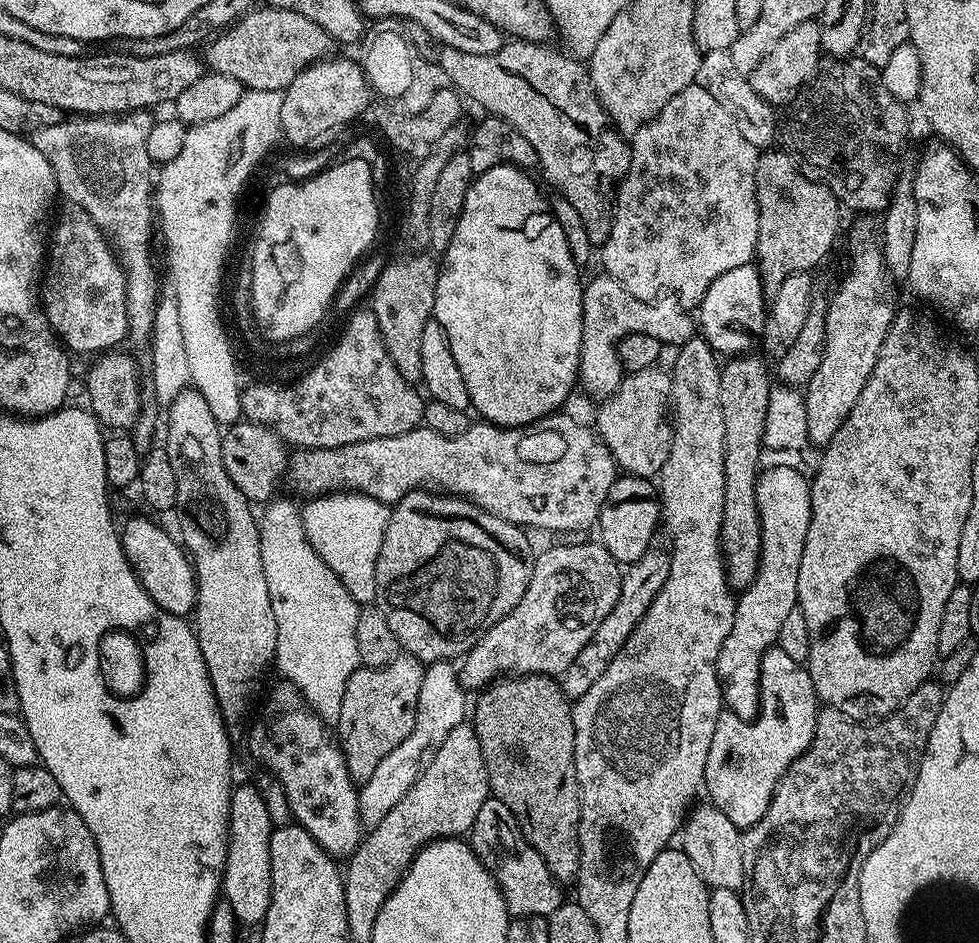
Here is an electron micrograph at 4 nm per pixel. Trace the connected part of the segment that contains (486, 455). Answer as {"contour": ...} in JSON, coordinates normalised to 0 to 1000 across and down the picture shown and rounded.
{"contour":[[[565,439],[562,441],[557,441],[554,450],[555,453],[558,452],[560,454],[556,454],[553,456],[553,458],[543,458],[547,456],[540,456],[538,453],[533,454],[513,454],[509,450],[501,450],[497,448],[489,448],[490,450],[486,450],[486,448],[479,449],[478,455],[476,456],[476,460],[468,460],[464,464],[456,464],[451,460],[443,460],[443,456],[439,456],[435,453],[427,453],[423,456],[419,456],[415,460],[411,460],[410,462],[399,462],[398,464],[378,464],[377,467],[371,467],[370,469],[362,469],[361,471],[354,471],[353,473],[345,473],[344,475],[312,475],[309,477],[302,477],[297,480],[294,495],[292,497],[292,511],[294,509],[294,513],[296,516],[299,517],[302,522],[307,522],[308,525],[311,525],[311,528],[318,528],[321,526],[329,526],[337,522],[350,522],[352,520],[358,522],[369,522],[371,526],[377,526],[378,528],[382,528],[386,532],[390,532],[391,534],[397,536],[397,537],[403,537],[410,528],[412,528],[415,524],[419,524],[420,522],[427,522],[430,520],[444,520],[450,524],[457,524],[460,526],[473,526],[474,529],[482,531],[482,533],[487,534],[492,541],[496,541],[501,545],[505,545],[509,549],[513,549],[517,554],[521,554],[522,556],[529,556],[534,558],[536,561],[544,562],[543,560],[557,560],[560,564],[592,564],[596,562],[596,560],[601,560],[610,555],[613,550],[613,542],[615,541],[615,537],[619,532],[619,524],[623,524],[623,515],[627,515],[627,511],[631,508],[631,497],[629,495],[629,488],[625,483],[623,481],[623,477],[620,475],[618,471],[613,468],[613,463],[609,461],[608,457],[604,453],[601,454],[597,450],[591,450],[588,445],[583,445],[580,441],[572,441],[576,439]]]}

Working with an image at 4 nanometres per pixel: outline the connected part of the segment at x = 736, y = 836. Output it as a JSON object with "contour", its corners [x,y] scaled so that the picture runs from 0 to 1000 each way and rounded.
{"contour":[[[719,850],[719,854],[717,854],[716,857],[710,857],[711,856],[708,856],[706,860],[702,862],[701,869],[697,874],[697,888],[699,887],[697,902],[701,906],[701,910],[705,910],[709,923],[713,923],[713,931],[717,931],[717,935],[723,938],[724,943],[759,943],[760,924],[758,923],[757,879],[752,878],[750,872],[746,872],[746,867],[742,867],[742,863],[737,863],[737,859],[733,859],[725,850]]]}

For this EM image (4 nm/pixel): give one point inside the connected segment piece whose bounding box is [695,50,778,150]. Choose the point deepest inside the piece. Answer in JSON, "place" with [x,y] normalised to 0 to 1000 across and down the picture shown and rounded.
{"place":[732,78]}

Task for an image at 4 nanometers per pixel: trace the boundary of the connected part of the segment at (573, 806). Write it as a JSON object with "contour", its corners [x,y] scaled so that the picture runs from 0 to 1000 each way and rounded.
{"contour":[[[529,717],[508,719],[489,735],[486,756],[481,756],[480,767],[488,778],[492,804],[496,808],[498,839],[525,863],[532,887],[558,914],[558,923],[574,940],[585,936],[592,922],[592,835],[586,812],[586,766],[584,747],[563,717]]]}

